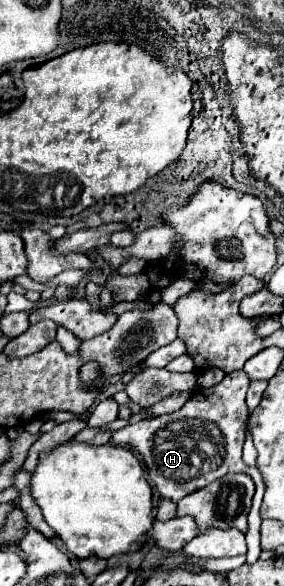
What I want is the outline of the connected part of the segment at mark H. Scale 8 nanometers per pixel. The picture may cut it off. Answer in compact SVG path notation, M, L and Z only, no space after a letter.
M244 371L226 373L226 377L210 387L196 389L192 399L178 411L170 415L160 415L154 419L144 419L138 423L130 423L124 429L118 429L112 435L114 445L128 445L136 449L146 467L148 475L158 489L158 493L170 501L180 501L184 495L202 489L216 481L220 475L228 473L248 473L256 483L256 507L250 509L248 515L248 555L246 563L252 565L260 557L260 503L264 495L264 481L258 467L248 467L242 461L242 445L246 441L248 429L248 407L246 407L246 391L250 379Z

